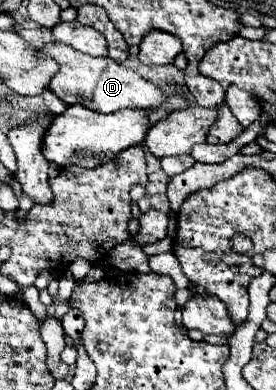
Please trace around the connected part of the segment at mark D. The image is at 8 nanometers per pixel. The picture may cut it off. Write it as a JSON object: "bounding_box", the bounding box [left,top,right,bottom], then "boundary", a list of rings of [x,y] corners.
{"bounding_box":[43,42,165,114],"boundary":[[[53,42],[47,44],[43,56],[51,56],[59,62],[59,74],[51,80],[51,92],[59,96],[67,104],[81,104],[85,108],[97,110],[101,114],[111,114],[123,108],[139,108],[139,110],[155,110],[165,104],[165,94],[153,82],[141,78],[135,70],[123,68],[111,58],[95,58],[73,50],[71,46]]]}

